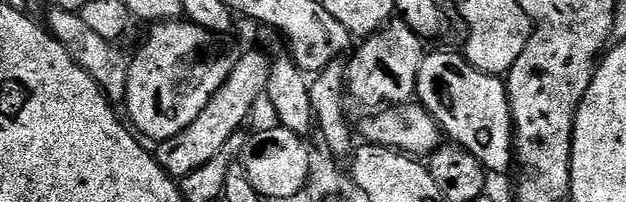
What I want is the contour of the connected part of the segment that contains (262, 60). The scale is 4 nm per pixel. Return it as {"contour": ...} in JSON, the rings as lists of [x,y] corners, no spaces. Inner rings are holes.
{"contour":[[[242,54],[235,62],[226,83],[222,83],[222,87],[218,87],[218,91],[210,99],[210,103],[206,103],[206,107],[202,107],[202,115],[198,115],[198,119],[194,119],[194,123],[190,123],[190,127],[178,131],[178,135],[161,141],[155,146],[156,161],[173,179],[190,175],[190,171],[198,171],[198,167],[202,167],[202,163],[210,163],[210,159],[214,159],[214,155],[218,155],[222,151],[222,147],[226,147],[229,139],[245,128],[244,120],[247,119],[252,104],[259,97],[261,100],[262,94],[268,88],[269,64],[269,54]]]}

